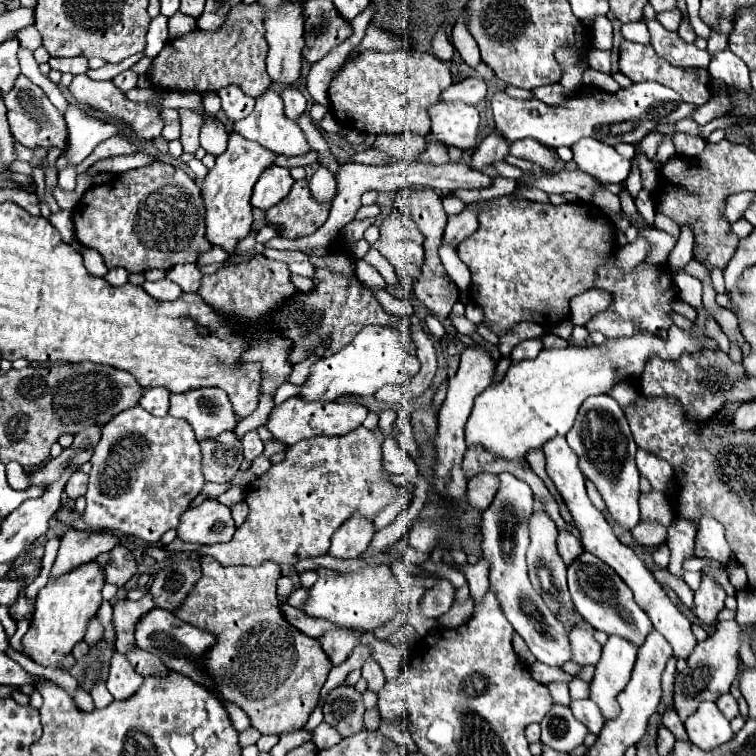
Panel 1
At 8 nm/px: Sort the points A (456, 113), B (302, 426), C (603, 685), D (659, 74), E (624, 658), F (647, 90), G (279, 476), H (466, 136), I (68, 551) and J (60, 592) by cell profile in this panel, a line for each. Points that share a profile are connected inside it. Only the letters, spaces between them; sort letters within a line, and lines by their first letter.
A H
B
C E
D
F
G
I
J

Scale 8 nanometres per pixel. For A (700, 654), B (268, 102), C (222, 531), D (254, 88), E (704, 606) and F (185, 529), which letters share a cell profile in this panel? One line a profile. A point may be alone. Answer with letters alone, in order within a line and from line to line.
A
B
C F
D
E

